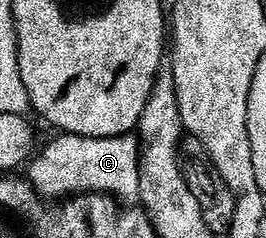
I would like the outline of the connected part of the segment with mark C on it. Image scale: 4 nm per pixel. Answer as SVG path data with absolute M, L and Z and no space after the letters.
M65 133L57 136L38 156L31 158L28 163L30 175L28 181L38 192L39 196L66 195L62 197L74 197L79 193L93 193L96 195L111 196L123 204L137 200L140 196L140 173L142 172L142 160L140 158L140 139L137 134L117 135L116 137L104 137L103 139L89 139L83 135L68 135Z

